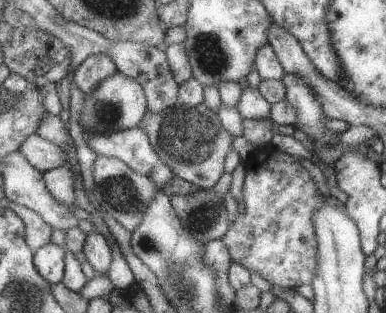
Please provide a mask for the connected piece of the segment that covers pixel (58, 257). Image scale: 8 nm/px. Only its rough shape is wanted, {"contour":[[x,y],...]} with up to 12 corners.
{"contour":[[51,243],[36,262],[52,284],[66,279],[68,248]]}

